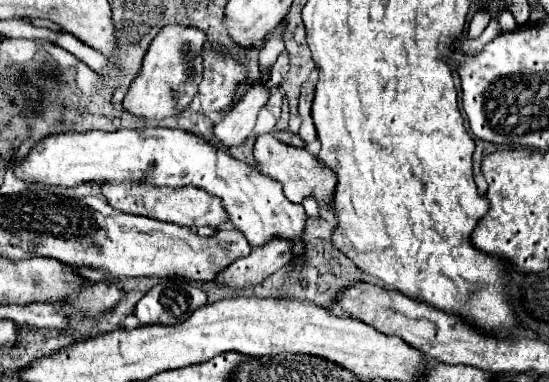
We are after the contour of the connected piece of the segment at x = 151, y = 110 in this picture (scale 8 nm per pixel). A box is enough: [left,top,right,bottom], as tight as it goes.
[124,26,204,120]

